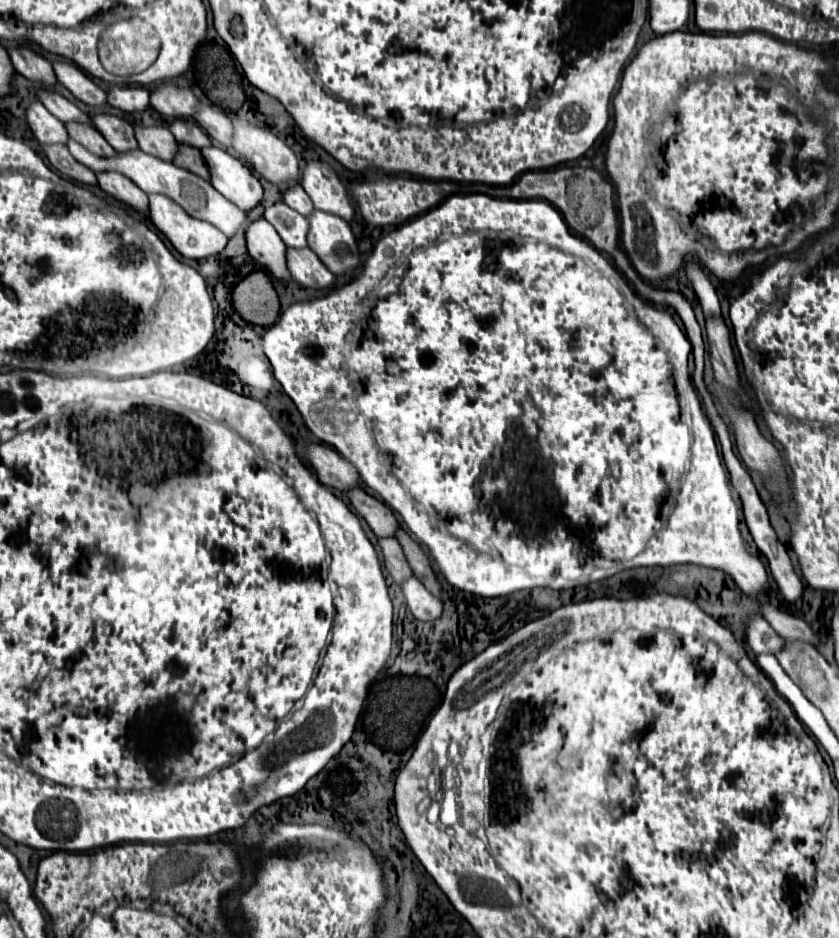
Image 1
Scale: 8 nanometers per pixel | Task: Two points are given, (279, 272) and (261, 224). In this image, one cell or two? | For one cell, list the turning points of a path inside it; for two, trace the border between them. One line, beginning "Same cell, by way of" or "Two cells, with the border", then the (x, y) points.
Same cell, by way of (267, 248)

